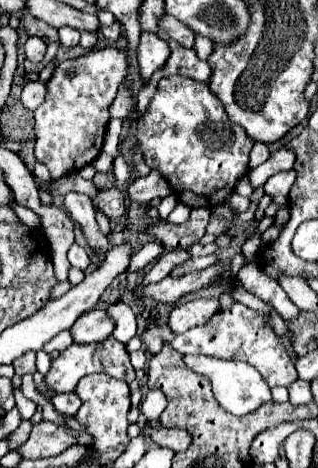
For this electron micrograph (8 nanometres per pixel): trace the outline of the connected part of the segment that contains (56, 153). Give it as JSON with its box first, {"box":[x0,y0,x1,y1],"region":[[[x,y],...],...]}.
{"box":[35,47,129,181],"region":[[[119,47],[93,49],[77,59],[65,59],[55,67],[51,79],[45,83],[45,101],[35,109],[35,157],[51,171],[53,181],[79,171],[99,155],[111,119],[109,105],[127,75],[129,59]]]}

